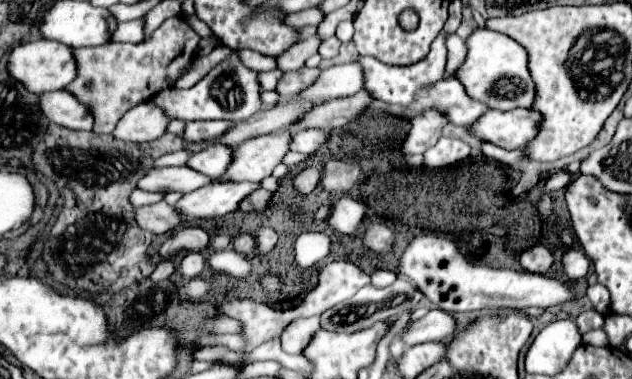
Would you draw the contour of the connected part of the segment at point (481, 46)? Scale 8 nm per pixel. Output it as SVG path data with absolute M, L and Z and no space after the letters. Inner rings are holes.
M477 28L467 40L467 56L455 70L455 78L463 82L465 92L495 110L529 108L531 98L535 98L535 84L531 82L527 70L527 52L513 38L493 32L487 28Z

